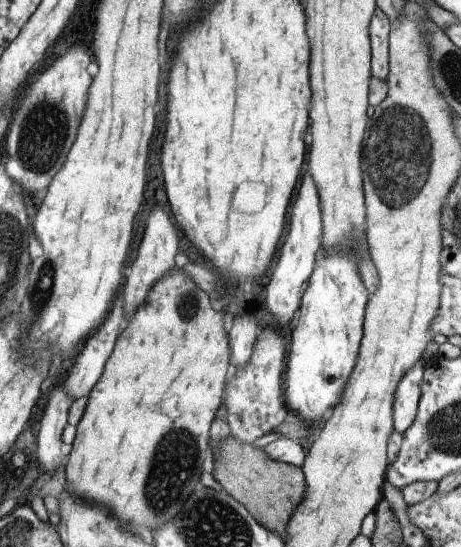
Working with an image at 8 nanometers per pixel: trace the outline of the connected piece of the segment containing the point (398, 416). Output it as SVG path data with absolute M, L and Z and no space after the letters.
M420 358L396 388L393 418L395 429L402 435L414 423L421 400L421 383L424 379L427 361Z

